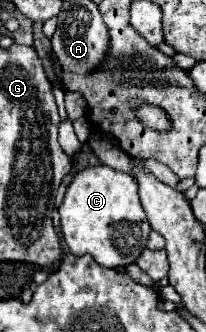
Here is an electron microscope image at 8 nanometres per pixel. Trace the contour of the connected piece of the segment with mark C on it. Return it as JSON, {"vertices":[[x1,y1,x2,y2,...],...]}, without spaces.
{"vertices":[[108,166,84,168,70,182,58,212,64,242,76,256,90,254,106,268,122,268,136,262,146,248,150,224,138,200,138,182,128,172,118,172]]}

